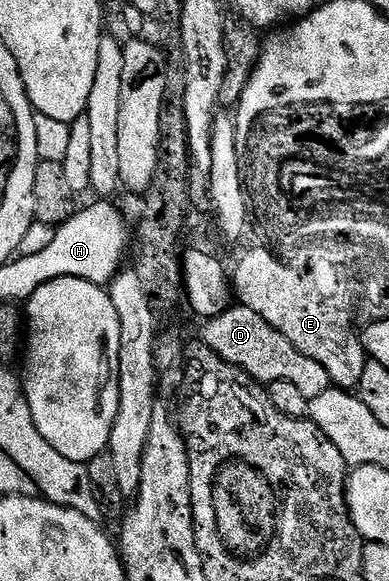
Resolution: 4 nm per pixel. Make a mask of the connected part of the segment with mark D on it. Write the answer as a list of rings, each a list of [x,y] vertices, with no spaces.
[[[236,304],[216,318],[204,320],[201,326],[203,344],[209,346],[212,353],[225,359],[233,367],[248,373],[255,381],[293,383],[301,390],[301,395],[309,399],[332,388],[329,371],[325,371],[325,367],[317,363],[317,359],[309,359],[309,355],[297,351],[297,347],[293,347],[293,343],[289,343],[289,339],[285,339],[281,331],[265,323],[265,319],[257,315],[257,311],[249,311],[244,305]]]

